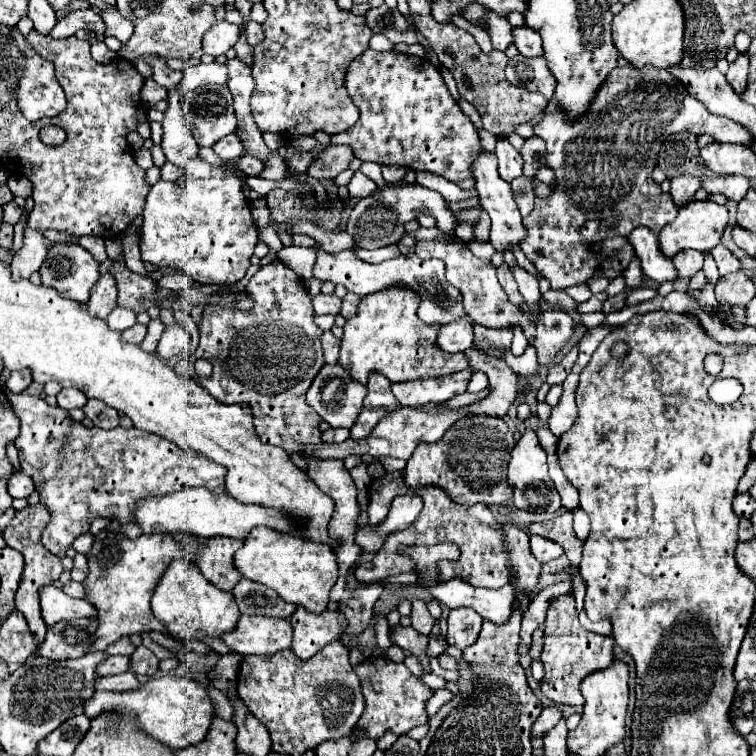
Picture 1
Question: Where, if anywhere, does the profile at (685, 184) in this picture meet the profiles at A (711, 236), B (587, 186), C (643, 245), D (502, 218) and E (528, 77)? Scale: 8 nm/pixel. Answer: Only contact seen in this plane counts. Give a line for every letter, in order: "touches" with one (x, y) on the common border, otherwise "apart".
A: touches (686, 204)
B: touches (672, 201)
C: apart
D: apart
E: apart

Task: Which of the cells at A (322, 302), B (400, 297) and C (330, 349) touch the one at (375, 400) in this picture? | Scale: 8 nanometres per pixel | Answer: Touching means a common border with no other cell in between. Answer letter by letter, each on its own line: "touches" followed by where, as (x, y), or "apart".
A: apart
B: touches (380, 375)
C: apart

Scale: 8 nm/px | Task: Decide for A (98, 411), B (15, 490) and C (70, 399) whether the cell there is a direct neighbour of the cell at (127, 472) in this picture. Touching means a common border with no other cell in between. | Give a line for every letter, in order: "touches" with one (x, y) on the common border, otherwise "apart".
A: touches (104, 428)
B: touches (30, 477)
C: touches (62, 408)

